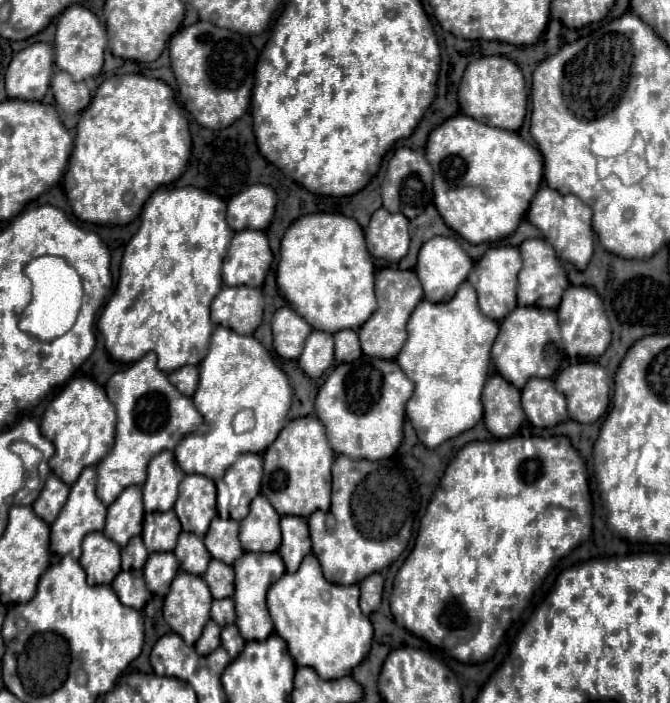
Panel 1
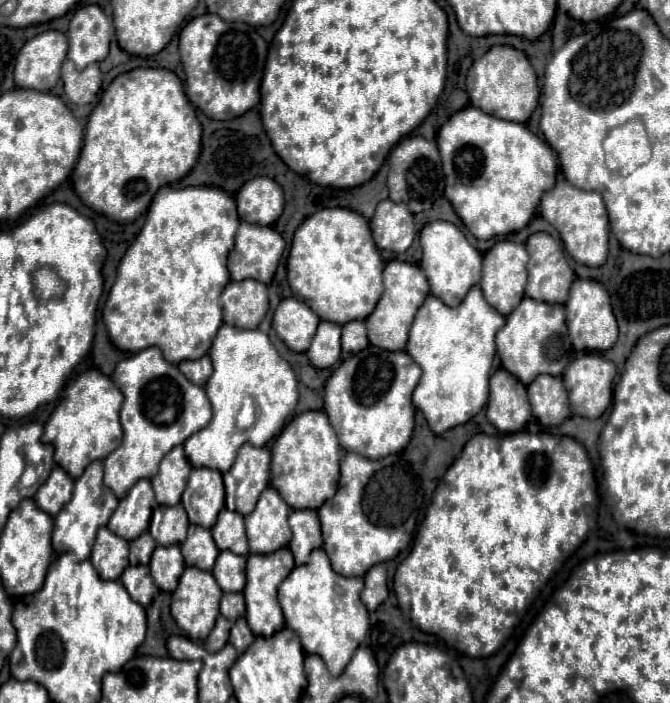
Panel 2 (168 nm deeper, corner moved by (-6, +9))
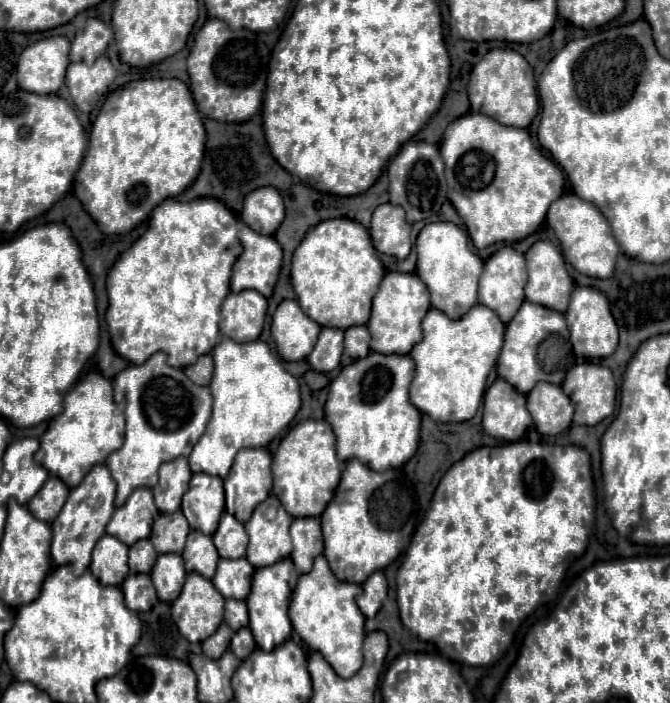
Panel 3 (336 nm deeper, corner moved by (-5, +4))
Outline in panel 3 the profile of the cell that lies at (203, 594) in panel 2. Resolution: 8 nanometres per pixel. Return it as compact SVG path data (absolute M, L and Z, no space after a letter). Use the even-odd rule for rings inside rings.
M188 573L180 597L172 603L172 619L190 643L202 643L222 623L224 597L198 573Z

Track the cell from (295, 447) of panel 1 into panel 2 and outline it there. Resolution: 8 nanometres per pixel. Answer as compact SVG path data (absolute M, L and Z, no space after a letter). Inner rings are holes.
M309 410L295 416L273 444L271 486L291 508L317 510L325 500L335 496L339 482L339 460L343 450L337 442L323 410Z

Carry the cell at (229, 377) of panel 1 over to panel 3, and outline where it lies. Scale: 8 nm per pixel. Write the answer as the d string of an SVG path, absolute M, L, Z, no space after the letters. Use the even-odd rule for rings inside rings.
M224 337L212 351L214 377L210 383L214 409L206 433L194 445L188 463L192 473L210 473L226 477L234 455L244 447L266 447L298 413L300 385L280 365L264 341L236 343Z

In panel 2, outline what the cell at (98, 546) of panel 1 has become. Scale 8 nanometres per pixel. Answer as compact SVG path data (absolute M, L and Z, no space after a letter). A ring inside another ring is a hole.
M99 528L91 552L91 564L103 580L117 580L123 568L129 566L129 542L115 536L109 528Z

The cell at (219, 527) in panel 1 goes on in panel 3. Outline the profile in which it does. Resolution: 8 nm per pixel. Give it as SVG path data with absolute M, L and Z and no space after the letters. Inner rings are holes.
M228 513L222 515L220 525L216 533L212 535L214 545L220 553L220 557L228 559L238 559L246 555L246 545L248 545L248 535L244 531L244 523L240 523L236 517L230 517Z

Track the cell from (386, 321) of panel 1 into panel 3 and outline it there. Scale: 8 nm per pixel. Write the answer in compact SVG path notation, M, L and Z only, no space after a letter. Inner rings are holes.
M386 273L372 303L368 329L372 335L370 349L378 353L406 355L422 339L422 319L430 309L430 293L414 273Z

